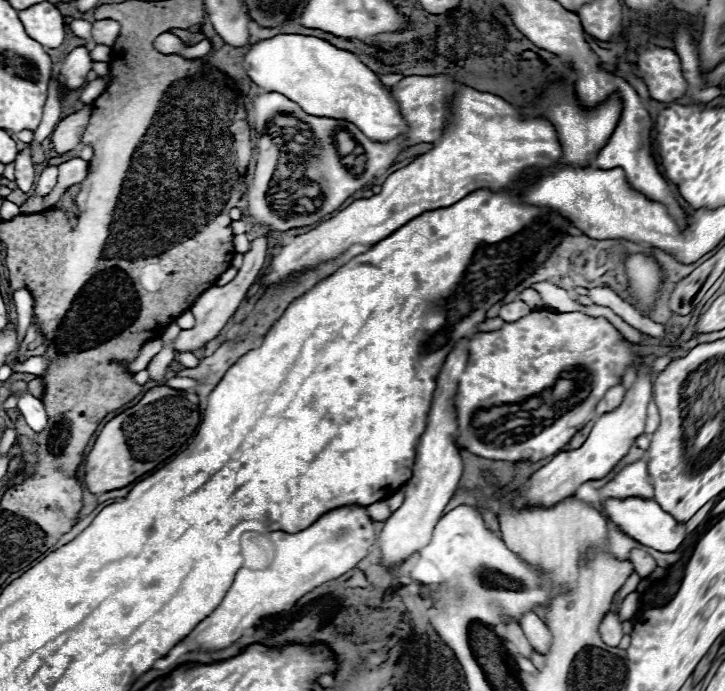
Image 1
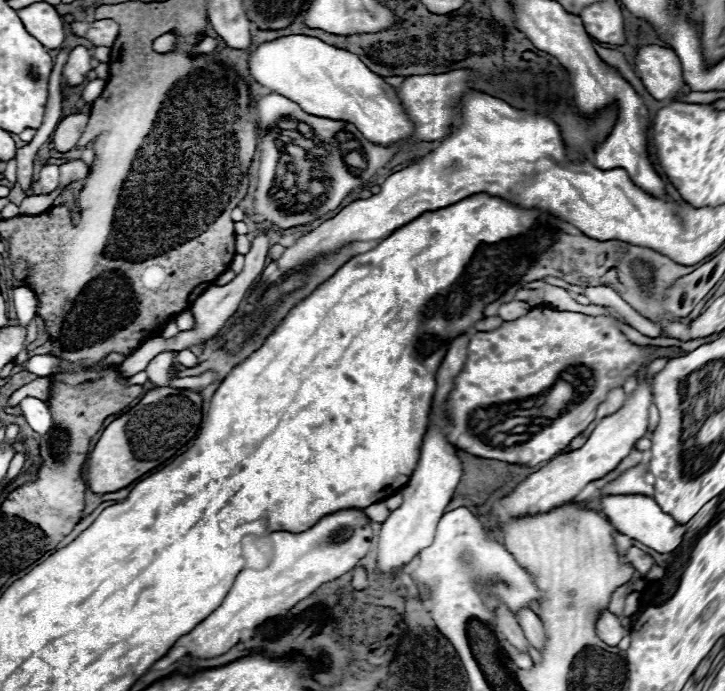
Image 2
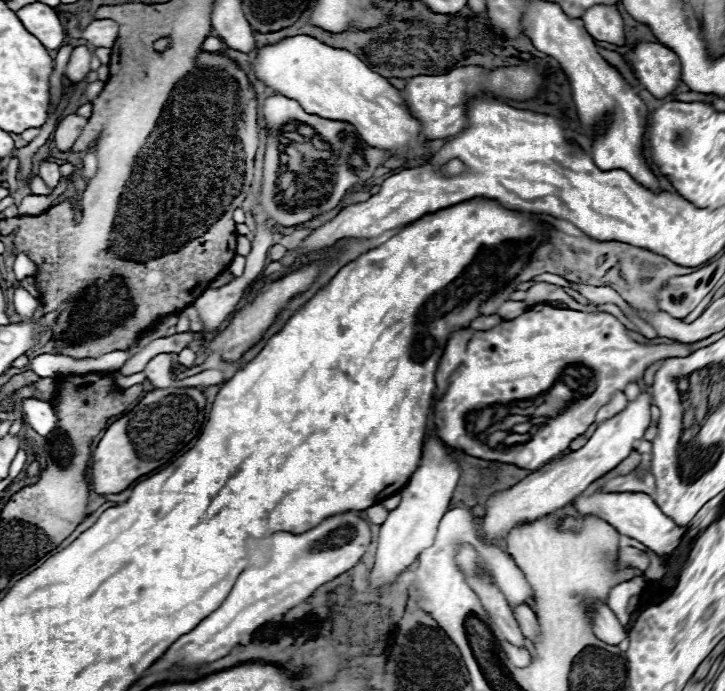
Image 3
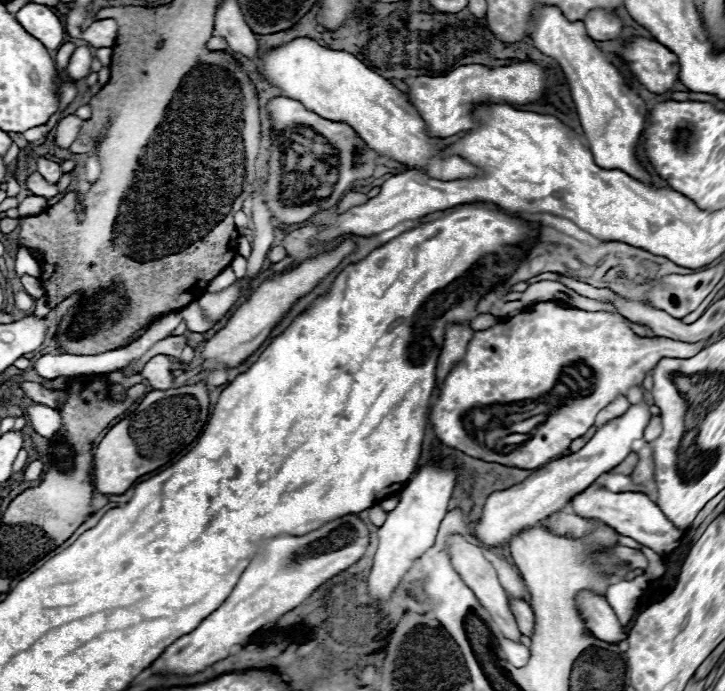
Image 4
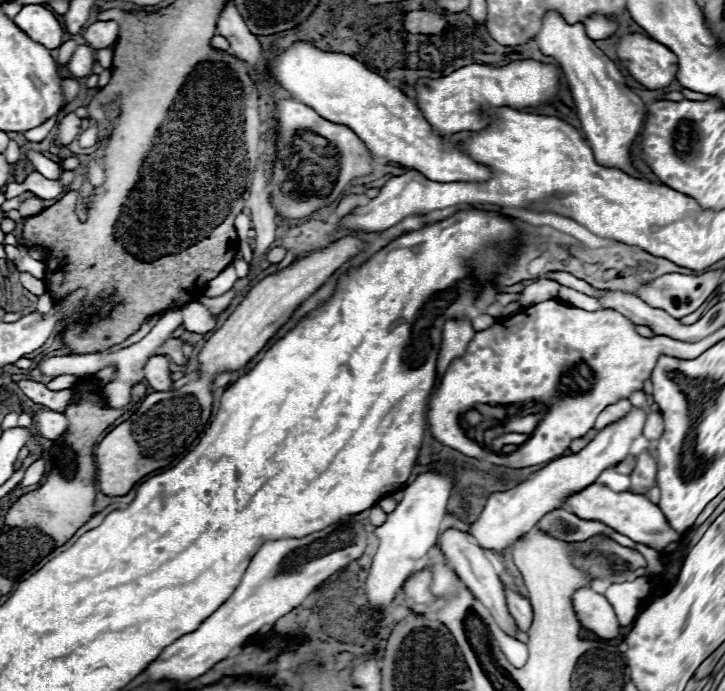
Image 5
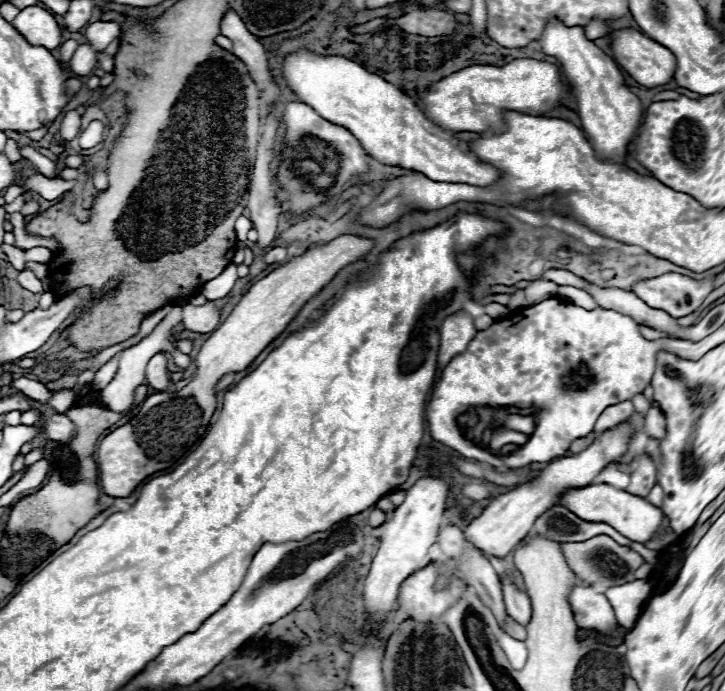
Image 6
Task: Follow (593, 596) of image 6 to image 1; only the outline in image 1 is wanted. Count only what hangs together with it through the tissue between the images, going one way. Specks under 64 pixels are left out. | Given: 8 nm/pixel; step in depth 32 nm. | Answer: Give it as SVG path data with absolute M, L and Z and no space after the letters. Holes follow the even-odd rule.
M610 612L604 616L604 620L600 624L600 636L608 646L618 646L620 644L624 632L622 632L622 624L620 624L618 616L614 616Z

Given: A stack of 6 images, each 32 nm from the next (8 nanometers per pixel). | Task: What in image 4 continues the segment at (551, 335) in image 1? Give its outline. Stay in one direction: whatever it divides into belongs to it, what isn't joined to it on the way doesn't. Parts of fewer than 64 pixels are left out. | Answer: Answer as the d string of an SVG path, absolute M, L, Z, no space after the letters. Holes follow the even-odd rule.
M540 302L540 304L528 306L522 314L518 314L510 320L502 320L488 330L474 332L474 338L468 344L468 352L466 352L464 360L460 360L452 368L452 372L448 374L448 378L444 382L442 392L431 398L430 420L434 426L436 438L442 444L446 444L450 448L458 448L468 456L474 456L474 458L480 458L486 462L516 466L516 468L540 468L544 462L552 462L552 458L560 458L570 448L572 440L586 434L586 430L594 424L596 414L606 404L610 404L618 394L626 396L630 386L642 386L646 372L650 368L654 368L660 358L666 358L666 356L690 358L690 356L698 354L702 348L704 348L704 342L688 344L688 342L678 342L678 340L670 340L670 338L640 338L628 328L628 324L622 316L612 314L612 312L584 312L584 310L576 310L576 308L562 308L554 302ZM558 382L562 382L570 388L592 388L592 390L590 390L590 394L580 396L580 398L566 398L560 404L560 408L556 408L550 416L546 416L546 422L534 430L532 438L528 442L524 442L522 446L518 444L512 452L502 454L496 450L488 450L480 442L466 442L466 436L456 436L456 420L462 418L468 410L478 408L478 406L486 406L486 404L508 404L508 402L534 400L540 396L548 396Z

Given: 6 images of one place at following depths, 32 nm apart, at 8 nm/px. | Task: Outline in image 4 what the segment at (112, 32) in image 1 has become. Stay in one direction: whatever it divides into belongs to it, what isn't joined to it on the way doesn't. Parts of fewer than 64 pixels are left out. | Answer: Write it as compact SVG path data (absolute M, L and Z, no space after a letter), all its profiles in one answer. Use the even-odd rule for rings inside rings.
M96 20L84 32L82 38L94 48L110 48L116 40L118 24L114 20Z

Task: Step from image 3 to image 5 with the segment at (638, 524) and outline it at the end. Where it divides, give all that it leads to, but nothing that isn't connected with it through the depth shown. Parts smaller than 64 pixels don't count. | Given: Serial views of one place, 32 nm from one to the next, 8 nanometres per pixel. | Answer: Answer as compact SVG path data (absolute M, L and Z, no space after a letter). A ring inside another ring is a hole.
M592 484L588 488L584 488L582 492L572 494L566 500L566 508L572 510L576 516L584 518L584 520L598 520L604 522L606 526L614 528L616 532L632 538L638 544L646 544L658 552L672 552L678 546L680 540L680 532L672 530L670 522L666 520L666 516L660 512L660 508L648 500L648 496L644 494L632 494L632 492L614 492L606 486L600 484Z

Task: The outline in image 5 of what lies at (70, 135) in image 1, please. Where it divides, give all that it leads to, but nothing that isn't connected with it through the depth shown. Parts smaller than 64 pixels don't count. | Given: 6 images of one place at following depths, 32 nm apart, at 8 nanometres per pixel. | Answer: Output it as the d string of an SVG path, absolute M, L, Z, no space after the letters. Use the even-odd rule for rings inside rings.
M76 114L64 116L58 124L58 140L56 142L60 146L68 146L80 134L80 124L82 124L82 118L78 118Z

